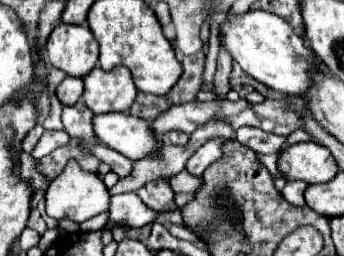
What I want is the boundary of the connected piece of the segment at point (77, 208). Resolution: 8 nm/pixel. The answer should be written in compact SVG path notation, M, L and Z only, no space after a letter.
M74 159L68 161L68 165L64 167L64 173L60 173L54 181L50 181L50 187L46 191L46 213L52 219L66 217L82 223L102 211L108 211L108 203L110 203L110 195L104 181L96 173L84 171Z

